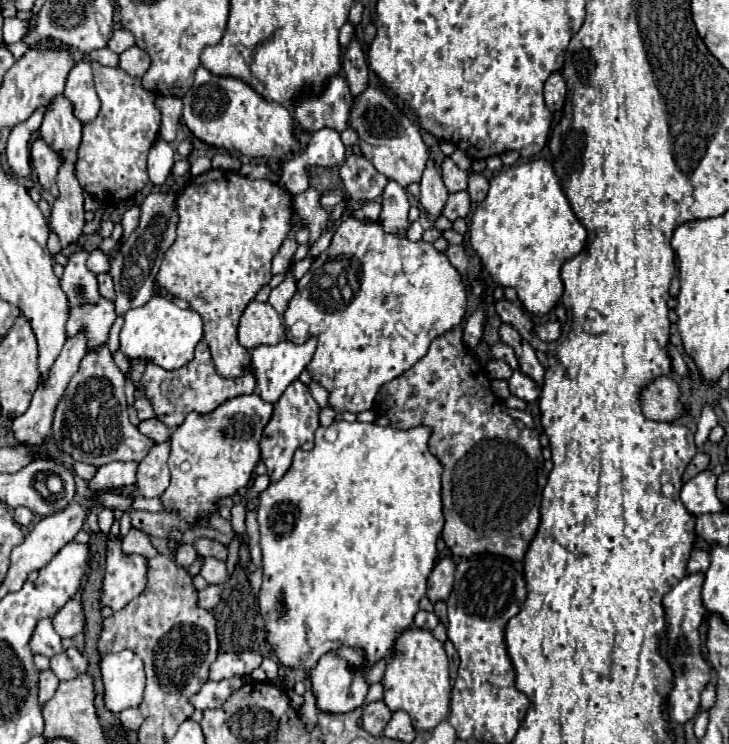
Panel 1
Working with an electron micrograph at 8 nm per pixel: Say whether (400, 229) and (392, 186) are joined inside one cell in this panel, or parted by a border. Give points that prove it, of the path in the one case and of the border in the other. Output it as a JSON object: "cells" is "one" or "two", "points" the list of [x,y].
{"cells":"one","points":[[402,207]]}

